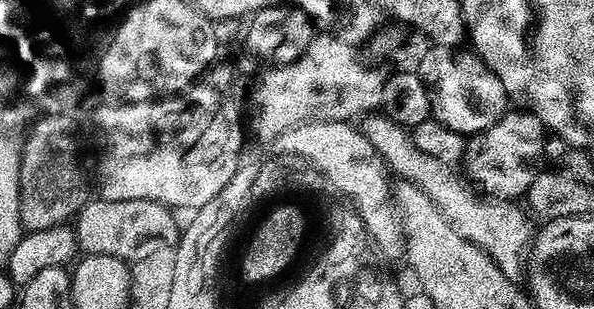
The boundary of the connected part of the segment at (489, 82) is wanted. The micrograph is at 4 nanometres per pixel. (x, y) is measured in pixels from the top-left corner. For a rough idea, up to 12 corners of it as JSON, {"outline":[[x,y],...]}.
{"outline":[[426,46],[432,118],[472,137],[510,106],[472,50]]}

